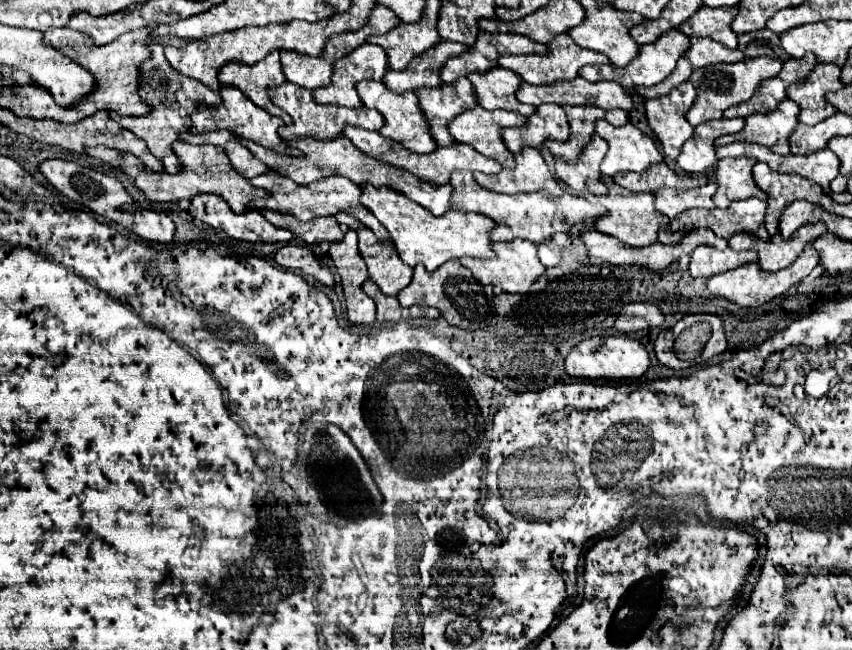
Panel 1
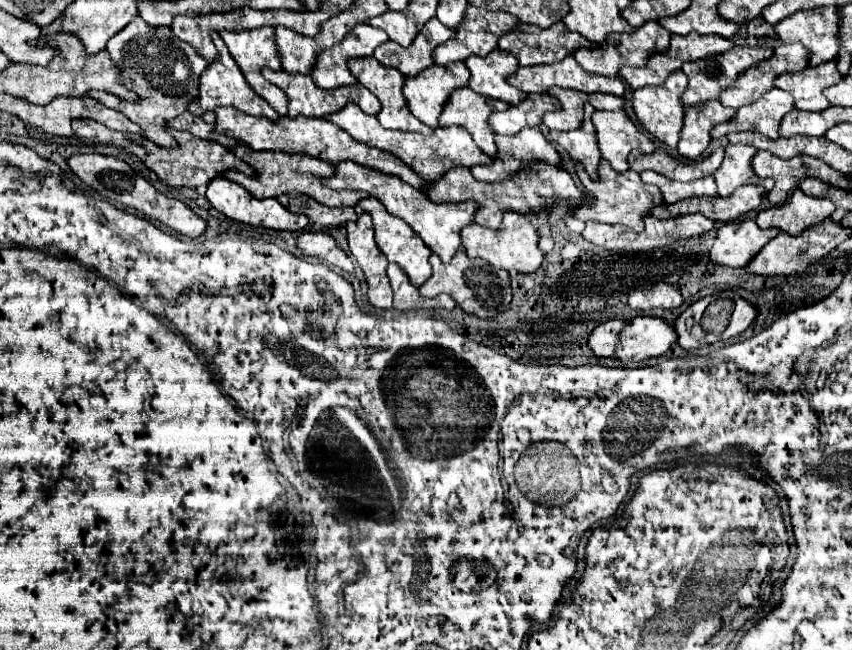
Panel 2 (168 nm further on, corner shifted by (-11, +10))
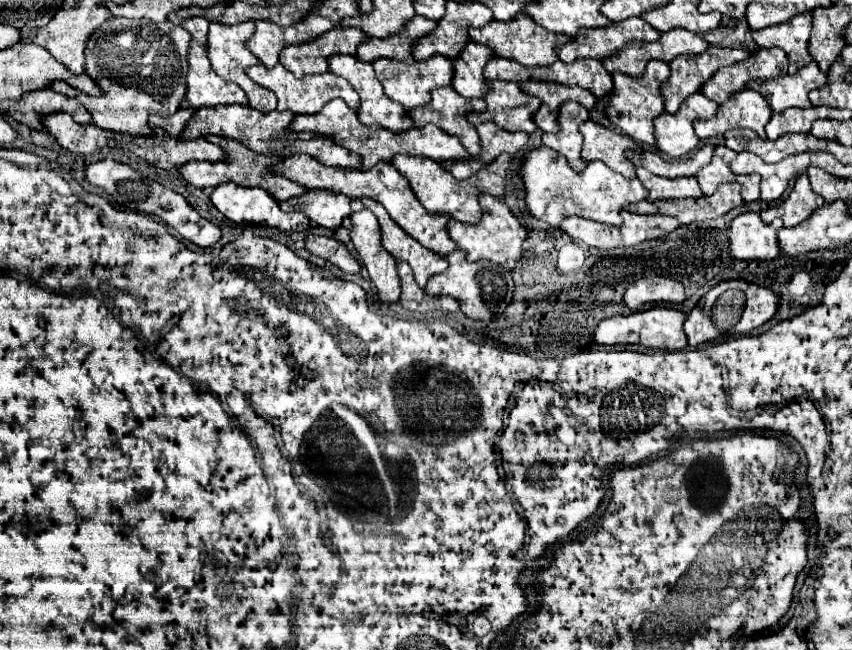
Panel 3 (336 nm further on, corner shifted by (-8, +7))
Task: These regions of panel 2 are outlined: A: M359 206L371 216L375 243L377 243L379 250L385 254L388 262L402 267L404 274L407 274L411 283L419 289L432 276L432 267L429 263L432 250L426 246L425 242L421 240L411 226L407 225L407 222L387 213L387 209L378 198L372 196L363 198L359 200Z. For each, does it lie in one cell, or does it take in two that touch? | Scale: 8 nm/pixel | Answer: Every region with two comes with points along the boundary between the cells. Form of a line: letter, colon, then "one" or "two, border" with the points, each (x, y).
A: one

